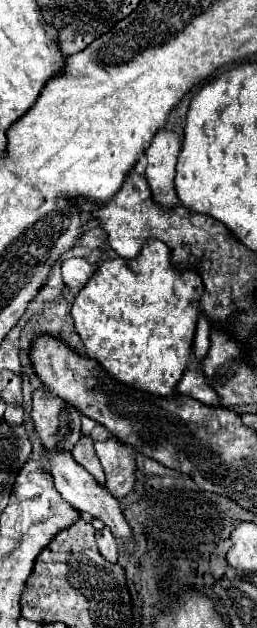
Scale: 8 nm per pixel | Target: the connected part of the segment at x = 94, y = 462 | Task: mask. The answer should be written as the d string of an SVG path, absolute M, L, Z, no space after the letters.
M81 434L81 440L73 446L71 452L73 452L73 458L75 458L77 462L81 462L81 466L83 466L93 478L97 478L101 484L105 484L105 474L103 474L103 468L101 468L101 464L99 464L99 458L97 458L97 454L95 454L91 436Z

